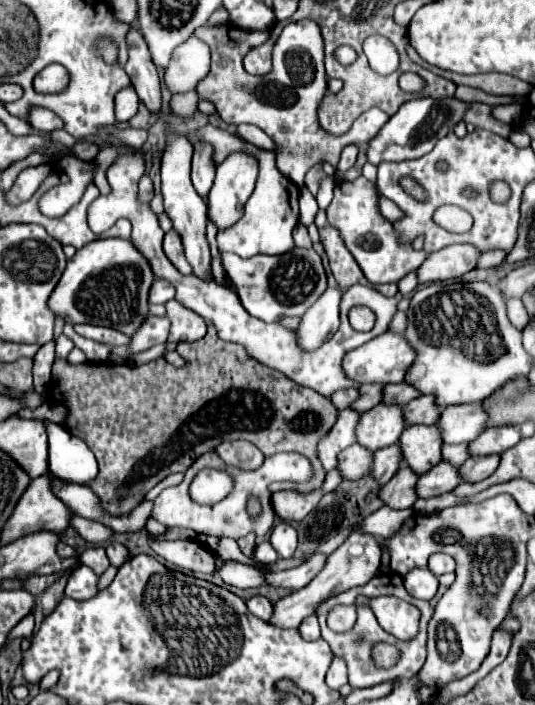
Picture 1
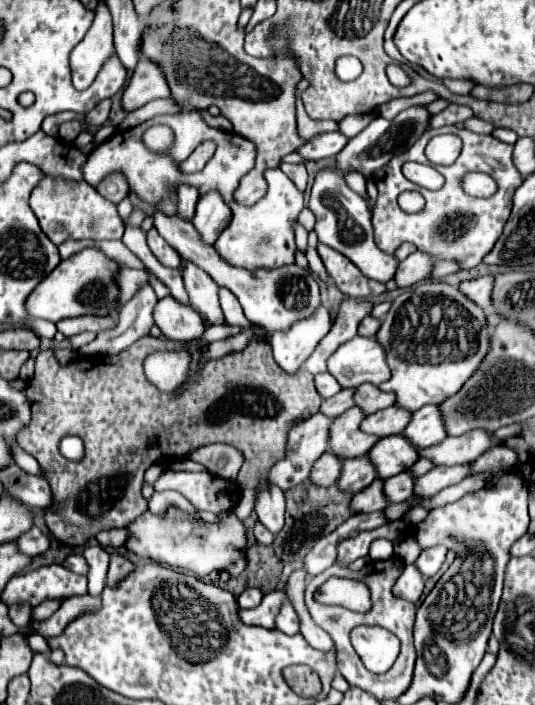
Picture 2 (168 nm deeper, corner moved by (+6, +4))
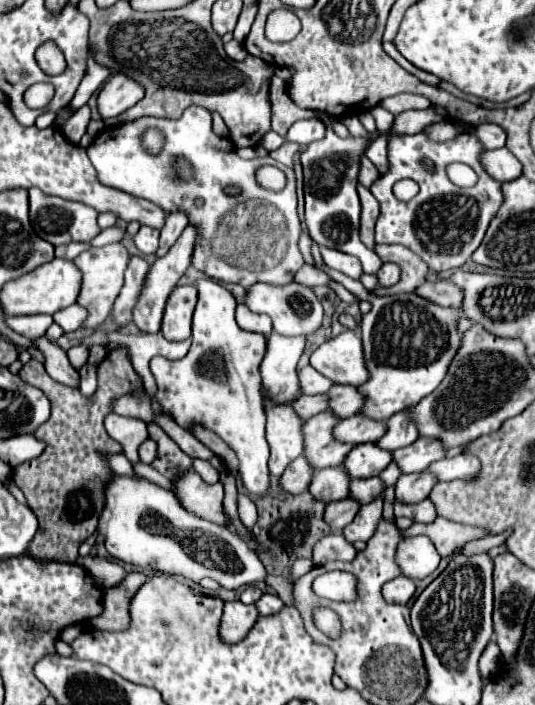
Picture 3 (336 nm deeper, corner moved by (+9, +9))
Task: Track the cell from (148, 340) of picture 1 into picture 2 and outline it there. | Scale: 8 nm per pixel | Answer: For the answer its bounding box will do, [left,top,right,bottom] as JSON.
[81,285,157,357]

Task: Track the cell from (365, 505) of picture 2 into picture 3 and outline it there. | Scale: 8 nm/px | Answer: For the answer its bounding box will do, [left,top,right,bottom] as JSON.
[324,498,360,530]

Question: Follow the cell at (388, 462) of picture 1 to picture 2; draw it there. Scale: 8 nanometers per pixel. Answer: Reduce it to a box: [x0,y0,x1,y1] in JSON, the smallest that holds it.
[337,457,375,493]

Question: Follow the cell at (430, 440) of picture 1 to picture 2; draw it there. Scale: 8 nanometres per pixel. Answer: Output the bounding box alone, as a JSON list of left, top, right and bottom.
[367,435,417,479]

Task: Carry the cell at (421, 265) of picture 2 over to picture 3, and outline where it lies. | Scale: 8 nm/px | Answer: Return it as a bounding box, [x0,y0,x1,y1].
[376,262,400,286]

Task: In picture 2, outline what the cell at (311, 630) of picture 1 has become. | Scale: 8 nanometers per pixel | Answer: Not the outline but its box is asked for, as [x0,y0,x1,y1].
[275,603,299,635]

